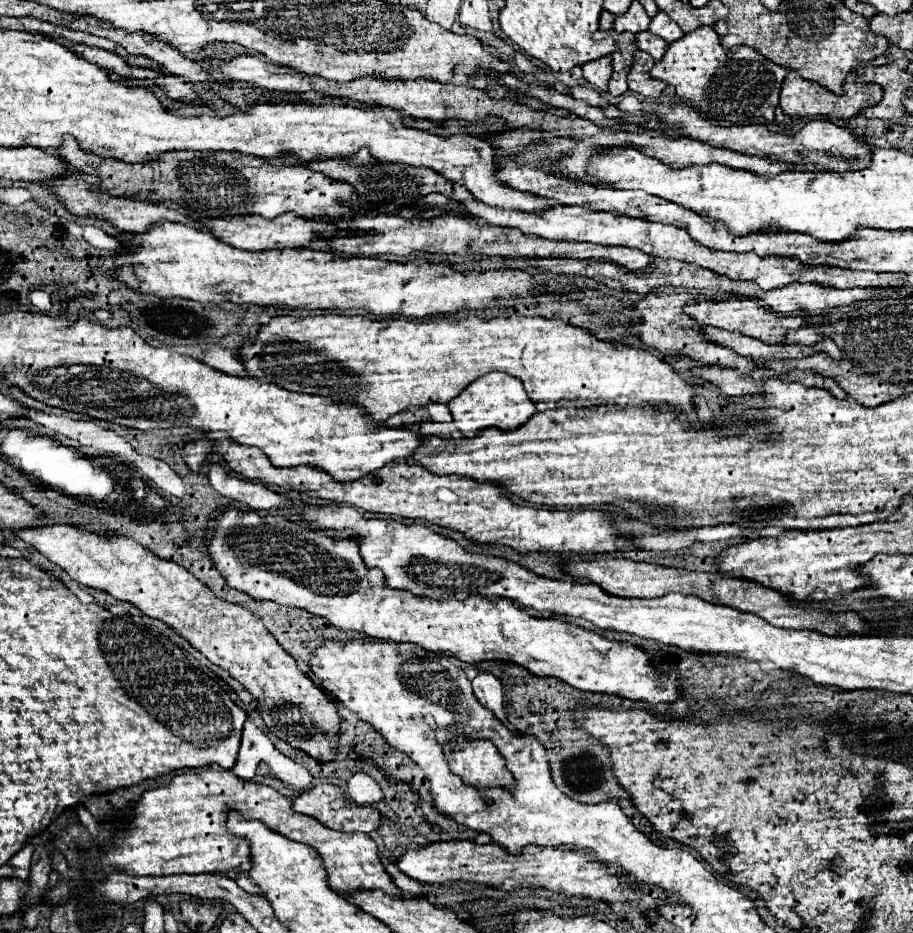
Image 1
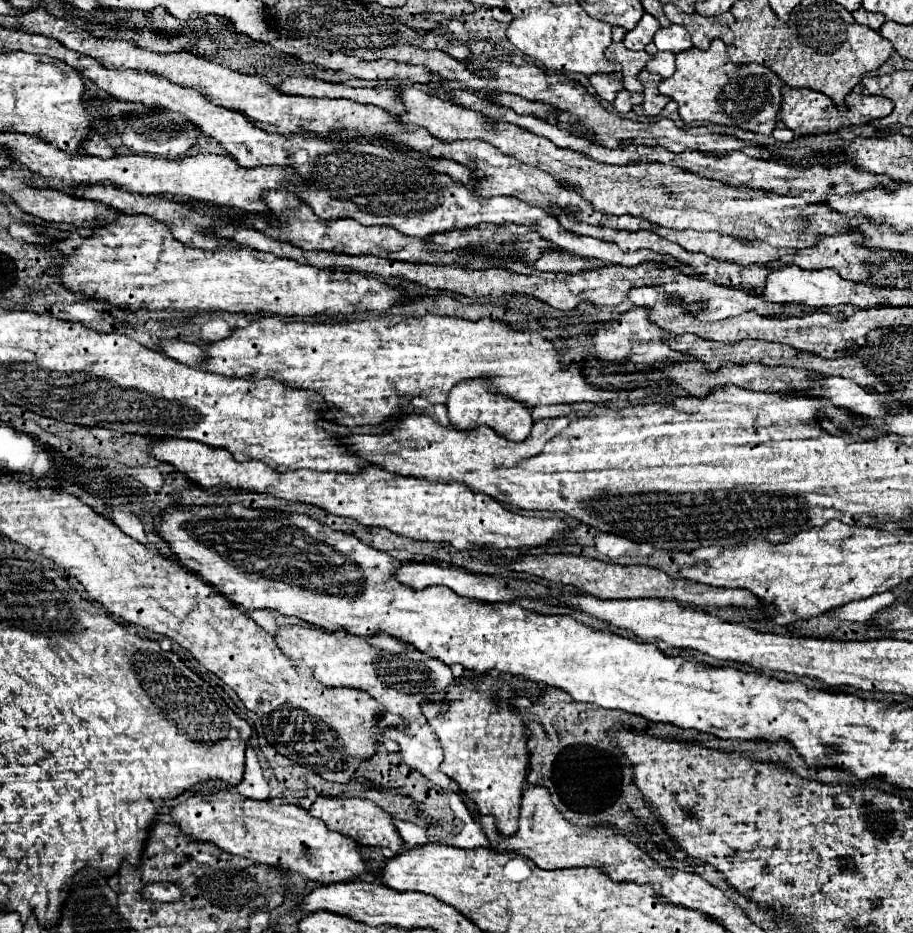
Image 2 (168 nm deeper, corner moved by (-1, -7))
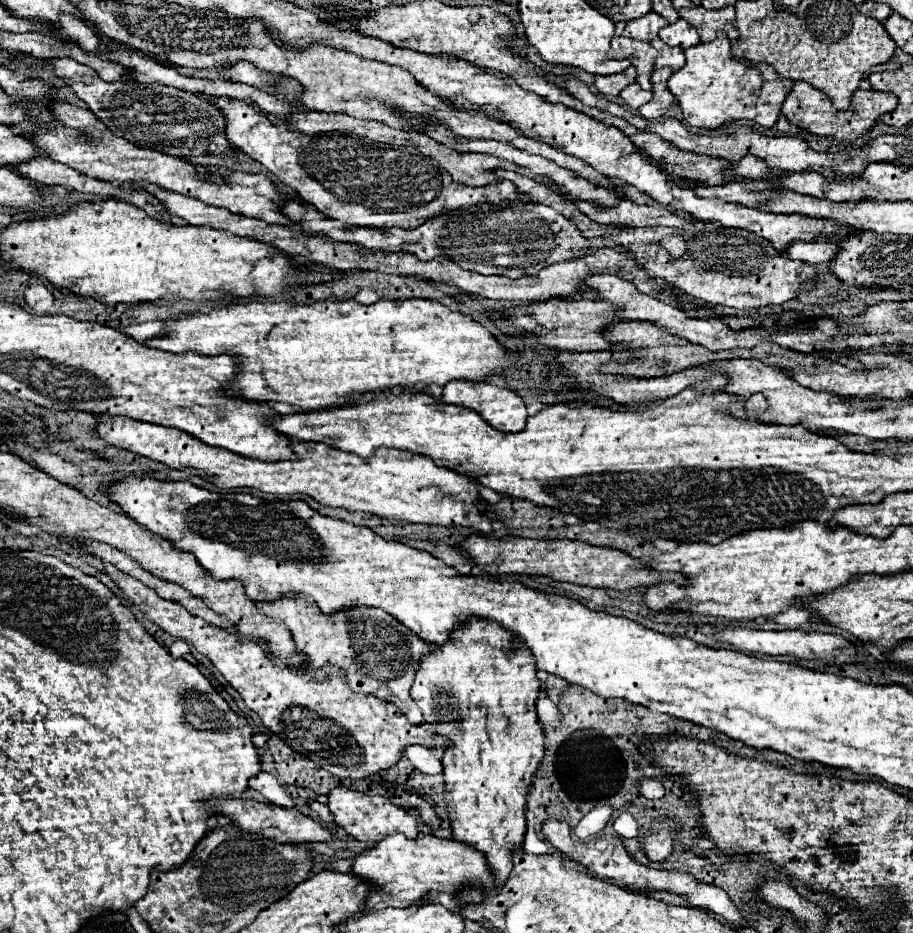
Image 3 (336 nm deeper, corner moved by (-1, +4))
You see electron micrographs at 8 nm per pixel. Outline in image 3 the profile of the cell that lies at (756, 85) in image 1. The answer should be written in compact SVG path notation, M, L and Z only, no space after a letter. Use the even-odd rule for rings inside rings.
M726 32L708 44L688 48L686 66L674 72L668 80L670 92L682 106L684 120L692 128L716 130L720 126L746 120L762 128L772 128L780 116L780 108L790 94L794 82L784 80L772 66L748 64L730 54L730 40Z

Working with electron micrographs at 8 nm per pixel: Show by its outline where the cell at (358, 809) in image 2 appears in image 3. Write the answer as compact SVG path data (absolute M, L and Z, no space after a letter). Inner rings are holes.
M340 786L328 794L328 808L336 816L336 824L340 828L344 828L352 838L362 840L362 842L380 842L388 834L394 834L394 832L402 832L406 838L418 836L416 816L408 814L404 808L394 806L384 796L370 796L370 794L356 792L356 790L350 790L346 786Z

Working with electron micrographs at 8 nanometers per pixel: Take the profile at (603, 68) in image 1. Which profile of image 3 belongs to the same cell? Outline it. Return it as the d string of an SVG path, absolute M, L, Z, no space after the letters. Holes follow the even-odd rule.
M630 66L626 72L620 74L612 74L612 76L596 76L594 86L606 94L606 96L618 96L626 86L630 86L632 82L636 82L636 70L634 66Z

